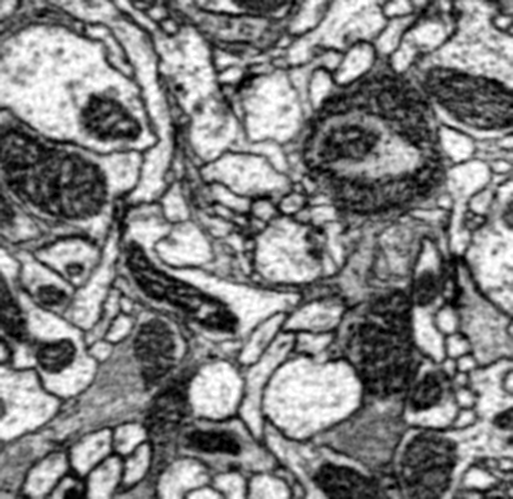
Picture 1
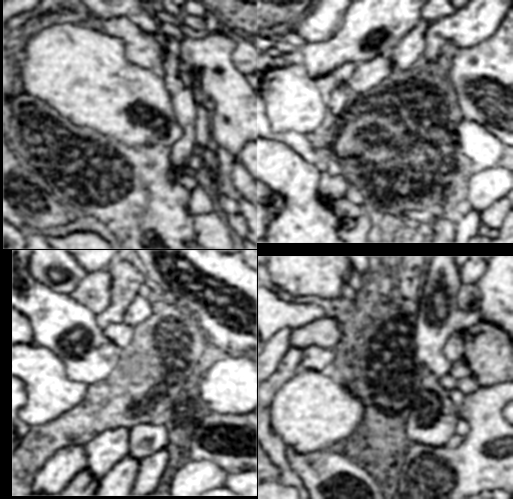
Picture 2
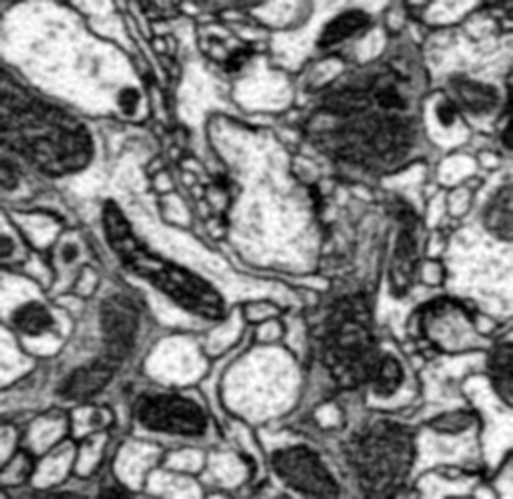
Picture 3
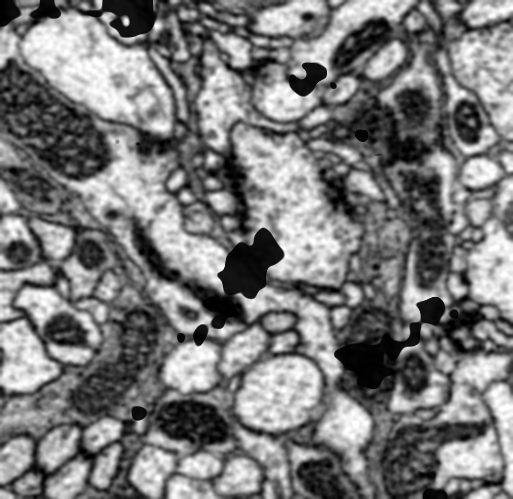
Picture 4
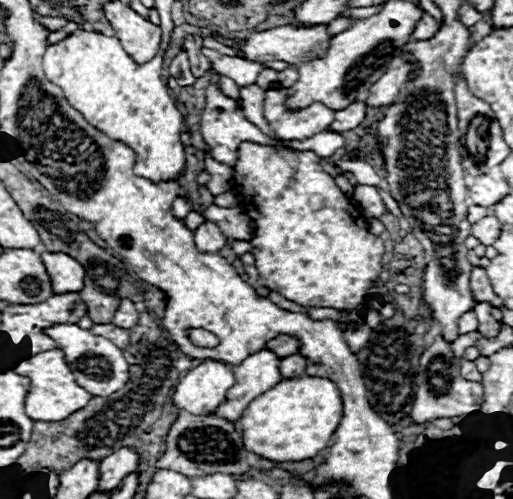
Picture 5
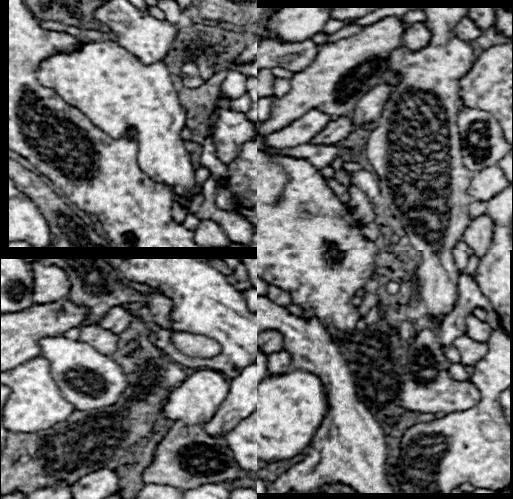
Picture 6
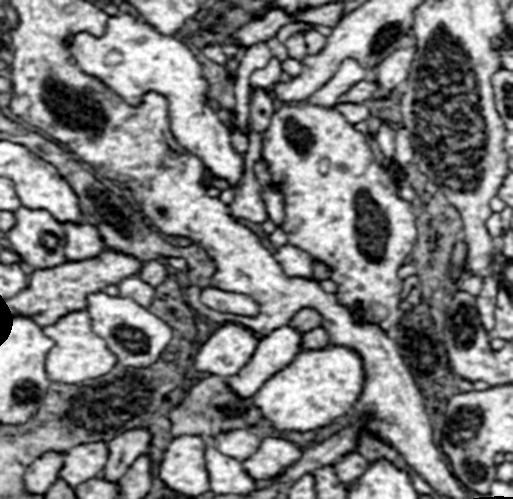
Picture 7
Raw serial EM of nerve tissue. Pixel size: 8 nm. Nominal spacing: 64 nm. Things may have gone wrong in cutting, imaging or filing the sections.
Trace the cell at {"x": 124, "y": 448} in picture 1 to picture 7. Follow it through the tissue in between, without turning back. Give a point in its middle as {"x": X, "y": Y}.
{"x": 125, "y": 450}

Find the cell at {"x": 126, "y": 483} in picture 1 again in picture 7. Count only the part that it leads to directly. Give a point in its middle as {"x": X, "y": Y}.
{"x": 136, "y": 484}

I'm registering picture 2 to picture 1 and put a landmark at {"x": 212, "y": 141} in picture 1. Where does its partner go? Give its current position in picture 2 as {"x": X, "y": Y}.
{"x": 236, "y": 132}

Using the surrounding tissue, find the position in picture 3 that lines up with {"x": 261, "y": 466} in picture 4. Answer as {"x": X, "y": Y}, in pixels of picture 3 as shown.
{"x": 239, "y": 458}

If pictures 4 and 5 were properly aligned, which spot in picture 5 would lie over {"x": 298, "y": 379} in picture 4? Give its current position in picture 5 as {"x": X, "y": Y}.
{"x": 314, "y": 399}

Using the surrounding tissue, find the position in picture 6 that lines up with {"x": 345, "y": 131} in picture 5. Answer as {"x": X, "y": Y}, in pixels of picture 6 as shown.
{"x": 337, "y": 138}

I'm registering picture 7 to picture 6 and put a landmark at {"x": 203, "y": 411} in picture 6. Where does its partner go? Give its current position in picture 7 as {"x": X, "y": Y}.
{"x": 235, "y": 364}

